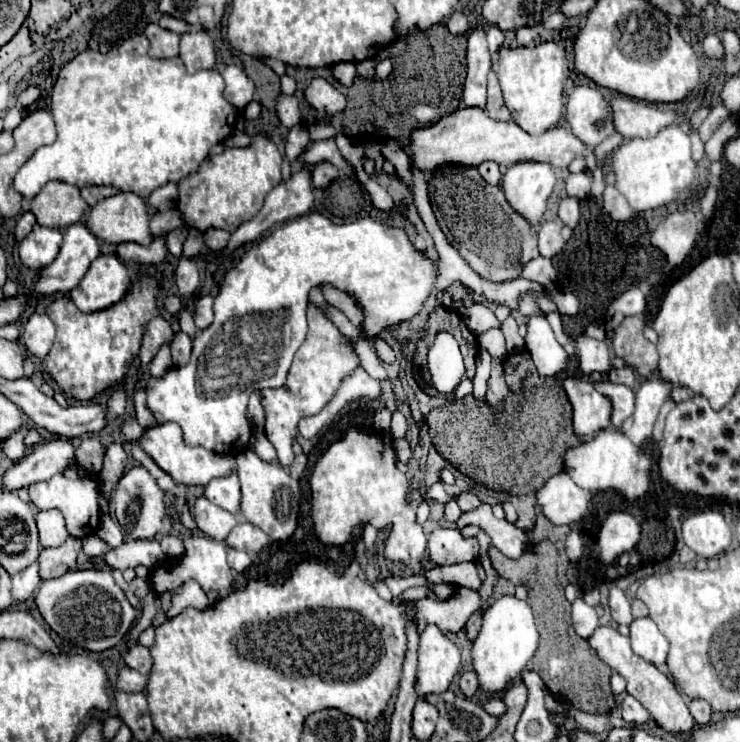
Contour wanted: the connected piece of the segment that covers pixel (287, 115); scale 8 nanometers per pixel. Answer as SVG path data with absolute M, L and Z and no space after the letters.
M280 94L278 98L278 118L286 128L292 128L296 124L300 124L300 108L298 108L298 100L294 96L284 96Z

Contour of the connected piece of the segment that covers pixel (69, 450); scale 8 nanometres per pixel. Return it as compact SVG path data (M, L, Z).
M62 438L50 440L44 446L34 448L4 474L4 490L12 492L28 488L32 482L50 480L54 474L64 472L72 462L76 462L76 446Z

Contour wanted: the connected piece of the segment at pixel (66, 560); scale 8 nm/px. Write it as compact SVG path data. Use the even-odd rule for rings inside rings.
M72 536L62 546L44 548L38 558L40 578L50 580L50 578L58 578L58 576L66 574L70 568L76 566L76 556L78 556L80 548L82 548L82 540L72 538Z

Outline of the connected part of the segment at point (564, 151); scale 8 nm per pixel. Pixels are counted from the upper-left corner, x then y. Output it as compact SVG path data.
M466 106L444 116L440 122L412 132L412 166L424 170L434 170L444 162L460 162L464 166L478 166L486 160L498 164L518 164L518 162L546 162L554 168L566 168L576 156L586 156L588 164L594 164L592 148L584 146L570 130L552 128L540 136L530 136L516 122L492 120L482 108Z

